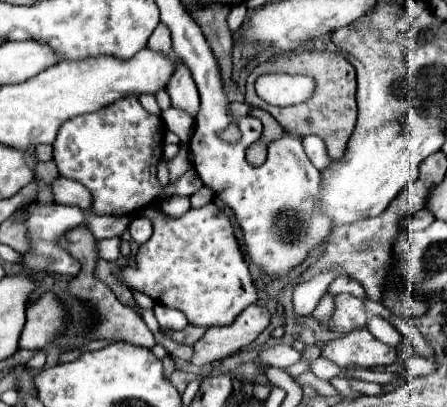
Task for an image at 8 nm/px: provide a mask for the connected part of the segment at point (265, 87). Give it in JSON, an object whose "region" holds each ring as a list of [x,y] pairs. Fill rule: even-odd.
{"region":[[[265,74],[257,78],[255,90],[259,98],[273,106],[291,106],[311,98],[315,88],[309,76],[289,76],[289,74]]]}

